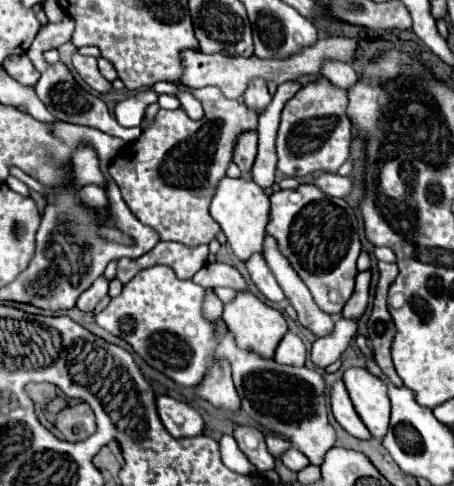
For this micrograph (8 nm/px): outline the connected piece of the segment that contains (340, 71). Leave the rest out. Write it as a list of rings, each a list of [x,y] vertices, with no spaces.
[[[337,61],[325,63],[321,75],[325,75],[331,83],[335,83],[337,87],[343,87],[343,89],[349,89],[357,81],[357,73],[355,73],[353,65],[349,65],[349,63],[337,63]]]

